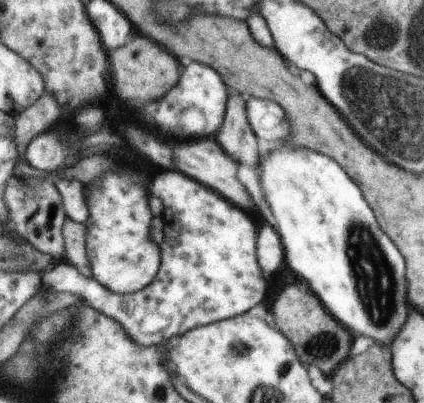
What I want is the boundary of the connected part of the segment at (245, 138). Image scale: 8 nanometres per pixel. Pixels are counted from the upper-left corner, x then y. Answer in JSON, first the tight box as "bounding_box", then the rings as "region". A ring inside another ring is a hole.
{"bounding_box":[215,94,259,168],"region":[[[239,94],[230,96],[226,119],[215,139],[237,164],[240,162],[259,168],[258,138],[247,118],[248,100],[245,101]]]}

